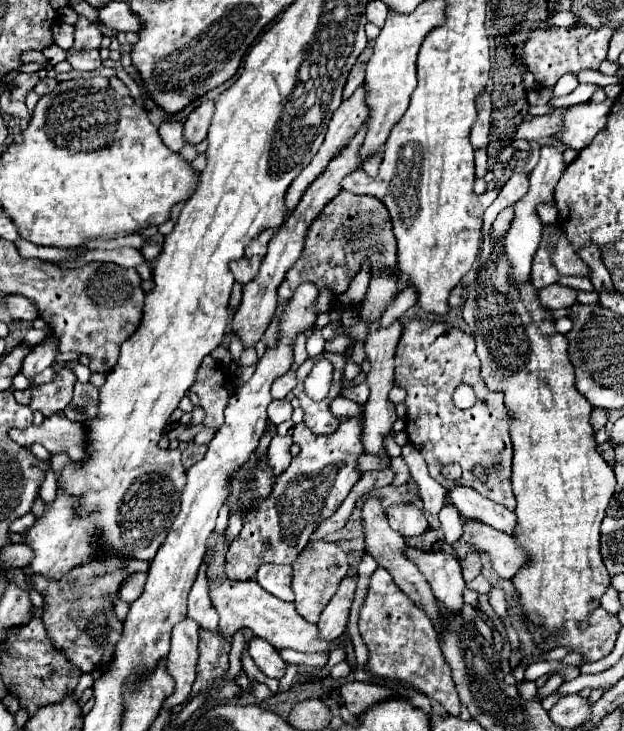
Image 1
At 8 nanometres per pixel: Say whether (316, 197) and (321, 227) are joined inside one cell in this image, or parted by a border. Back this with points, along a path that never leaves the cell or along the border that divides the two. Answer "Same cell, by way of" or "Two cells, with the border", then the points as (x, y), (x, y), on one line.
Two cells, with the border (278, 294), (278, 288), (285, 280), (289, 269), (293, 267), (301, 256), (307, 231), (314, 218), (342, 190)

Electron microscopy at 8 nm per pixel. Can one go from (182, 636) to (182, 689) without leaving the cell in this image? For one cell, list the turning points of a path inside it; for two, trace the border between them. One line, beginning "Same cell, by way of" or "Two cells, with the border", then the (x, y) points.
Same cell, by way of (179, 663)

